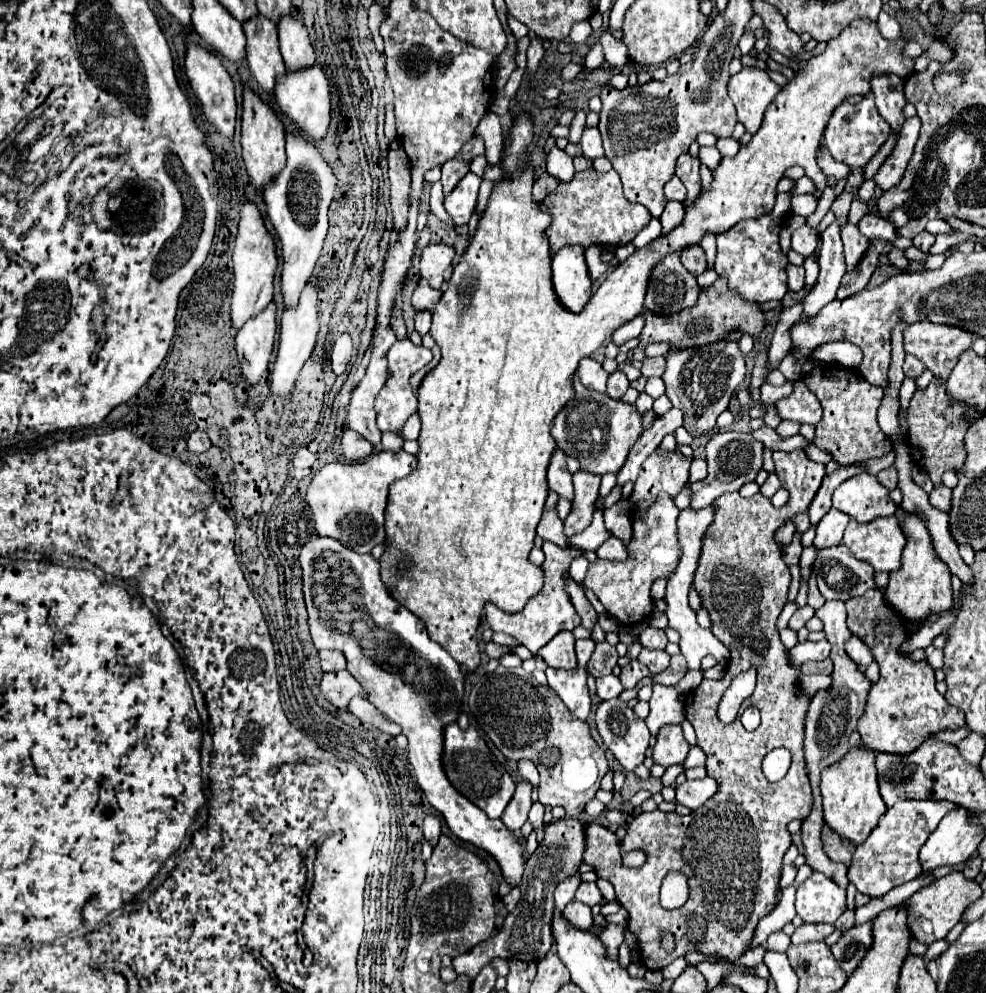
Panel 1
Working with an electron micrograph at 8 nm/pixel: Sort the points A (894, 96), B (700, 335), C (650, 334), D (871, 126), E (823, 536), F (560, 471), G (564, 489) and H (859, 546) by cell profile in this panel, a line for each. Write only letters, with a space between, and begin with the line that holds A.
A
B C
D
E
F G
H

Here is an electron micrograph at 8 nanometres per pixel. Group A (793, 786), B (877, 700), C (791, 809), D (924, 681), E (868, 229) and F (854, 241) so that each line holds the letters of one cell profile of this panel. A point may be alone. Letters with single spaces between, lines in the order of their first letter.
A C
B D
E
F

